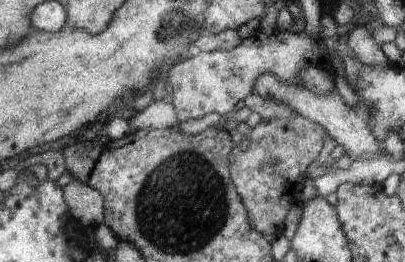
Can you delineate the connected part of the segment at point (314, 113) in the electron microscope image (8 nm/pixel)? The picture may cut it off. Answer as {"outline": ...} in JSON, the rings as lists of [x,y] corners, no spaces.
{"outline":[[[261,74],[255,80],[255,90],[259,96],[264,99],[273,100],[276,103],[283,103],[290,106],[294,111],[309,120],[319,123],[327,130],[330,137],[345,148],[347,156],[352,162],[370,160],[377,157],[384,151],[384,145],[380,145],[365,121],[364,115],[359,110],[353,110],[345,104],[345,100],[337,89],[333,90],[333,94],[323,94],[323,96],[315,96],[311,94],[304,86],[295,86],[295,84],[285,84],[279,78],[275,78],[273,74]]]}

